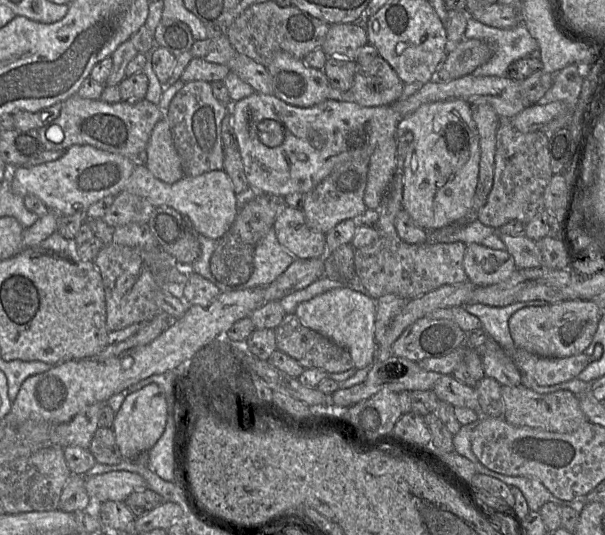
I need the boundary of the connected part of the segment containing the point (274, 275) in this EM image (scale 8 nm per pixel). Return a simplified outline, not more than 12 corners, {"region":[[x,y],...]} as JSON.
{"region":[[274,227],[258,243],[254,270],[237,290],[265,287],[295,261]]}

